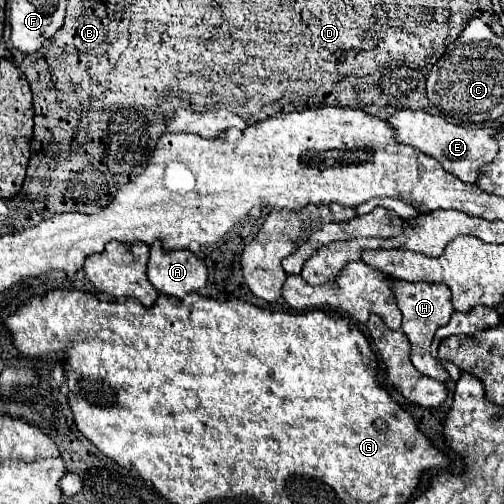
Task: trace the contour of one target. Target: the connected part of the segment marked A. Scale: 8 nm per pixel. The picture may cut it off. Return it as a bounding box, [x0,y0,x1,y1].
[148,241,208,297]

